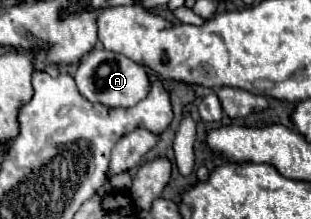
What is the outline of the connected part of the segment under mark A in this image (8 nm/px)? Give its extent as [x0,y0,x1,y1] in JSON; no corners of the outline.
[74,48,150,108]

